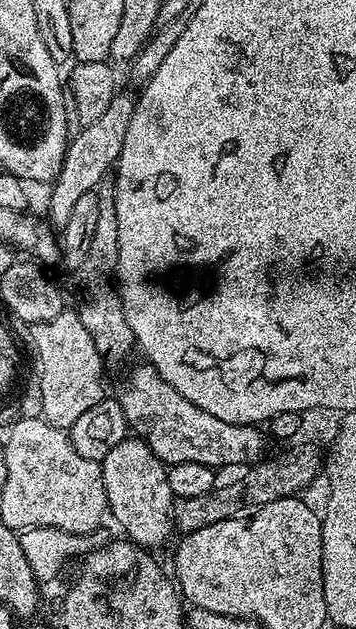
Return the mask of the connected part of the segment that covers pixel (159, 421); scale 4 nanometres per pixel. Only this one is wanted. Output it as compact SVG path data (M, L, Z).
M141 364L128 374L118 401L128 421L128 429L144 442L168 466L189 461L213 468L240 466L247 468L263 459L265 435L259 434L255 425L226 424L210 412L202 412L198 404L190 404L182 392L166 384L153 366Z

